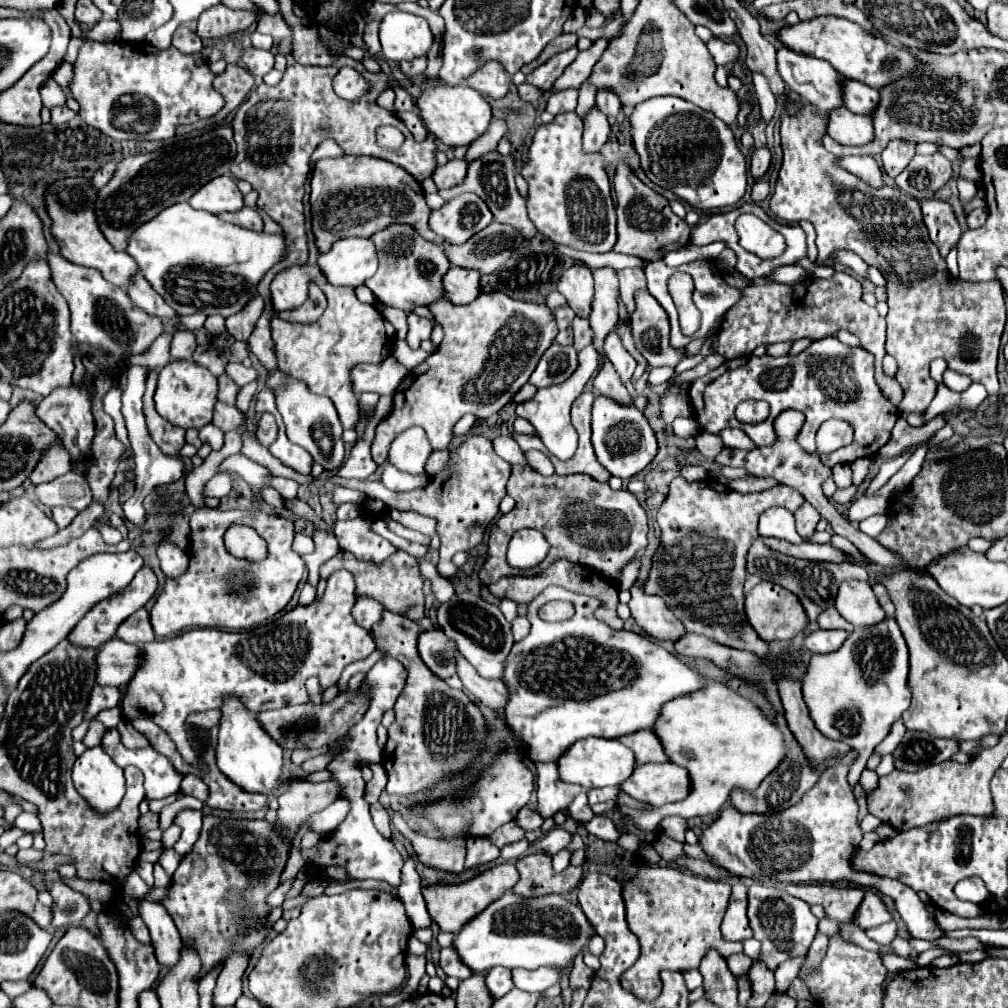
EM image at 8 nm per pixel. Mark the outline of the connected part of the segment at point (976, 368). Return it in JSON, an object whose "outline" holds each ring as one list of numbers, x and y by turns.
{"outline":[[790,93,790,99,794,99,800,109,794,115,782,111,780,137,784,161,770,199,770,211,788,223,810,221,814,225,817,265,833,267,835,263,830,259,830,253,834,249,850,249,884,273,890,307,886,315,886,351,900,365,896,379,904,389,904,399,898,405,900,415,910,427,922,427,926,423,924,411,934,399,936,389,928,375,928,363,936,357,942,357,948,363,948,369,982,383,990,397,998,397,996,365,1006,323,1006,297,1002,285,998,281,956,283,946,273,944,259,928,239,920,203,888,185,874,189,838,167,838,157,830,155,820,145,826,129,826,115,820,115,798,95]]}

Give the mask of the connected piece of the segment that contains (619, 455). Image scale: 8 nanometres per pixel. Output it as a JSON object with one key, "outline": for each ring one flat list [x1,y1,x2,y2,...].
{"outline":[[598,395,592,405,592,447,598,461,616,477,628,481,640,473,656,455,656,437,644,419,644,415,634,407,618,405,616,401]]}

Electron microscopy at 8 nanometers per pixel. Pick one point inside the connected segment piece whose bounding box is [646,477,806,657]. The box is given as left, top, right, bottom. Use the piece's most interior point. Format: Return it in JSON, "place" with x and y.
{"place":[699,568]}

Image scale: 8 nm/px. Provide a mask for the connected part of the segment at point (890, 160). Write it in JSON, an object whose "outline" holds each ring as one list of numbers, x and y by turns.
{"outline":[[894,139,886,145,882,151,882,167,890,177,896,177,902,173,902,169,912,161,916,155,916,145,910,141,900,141]]}

